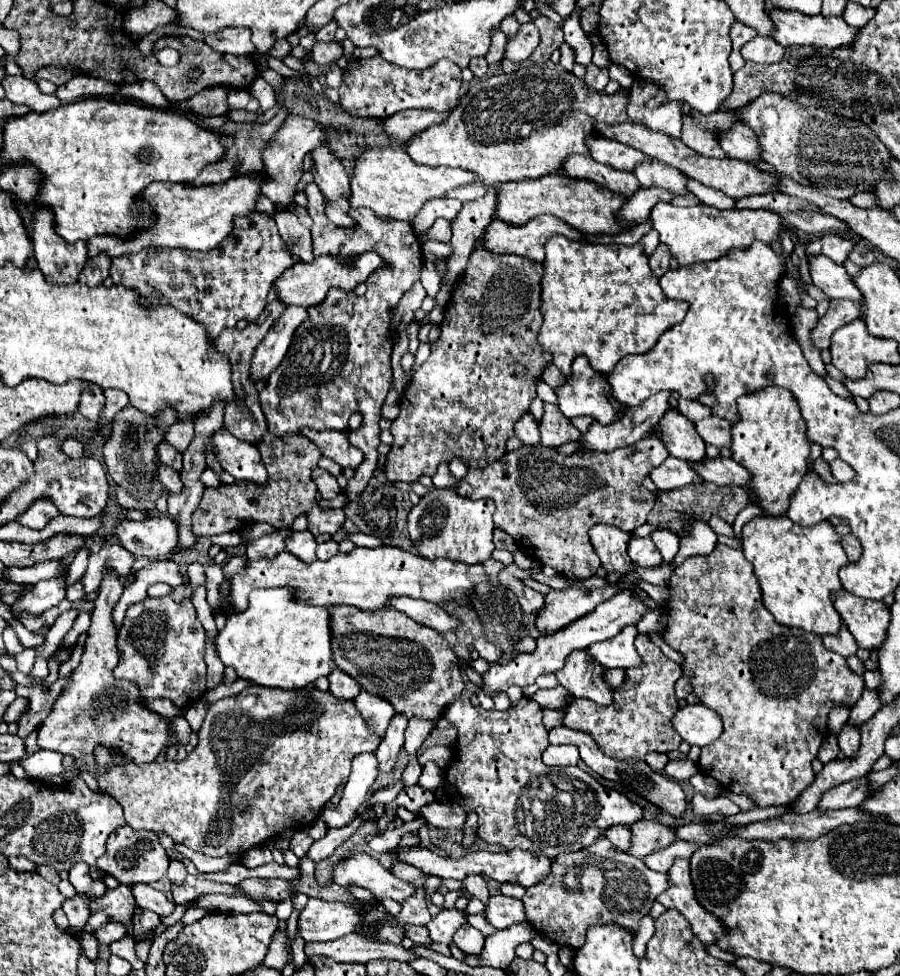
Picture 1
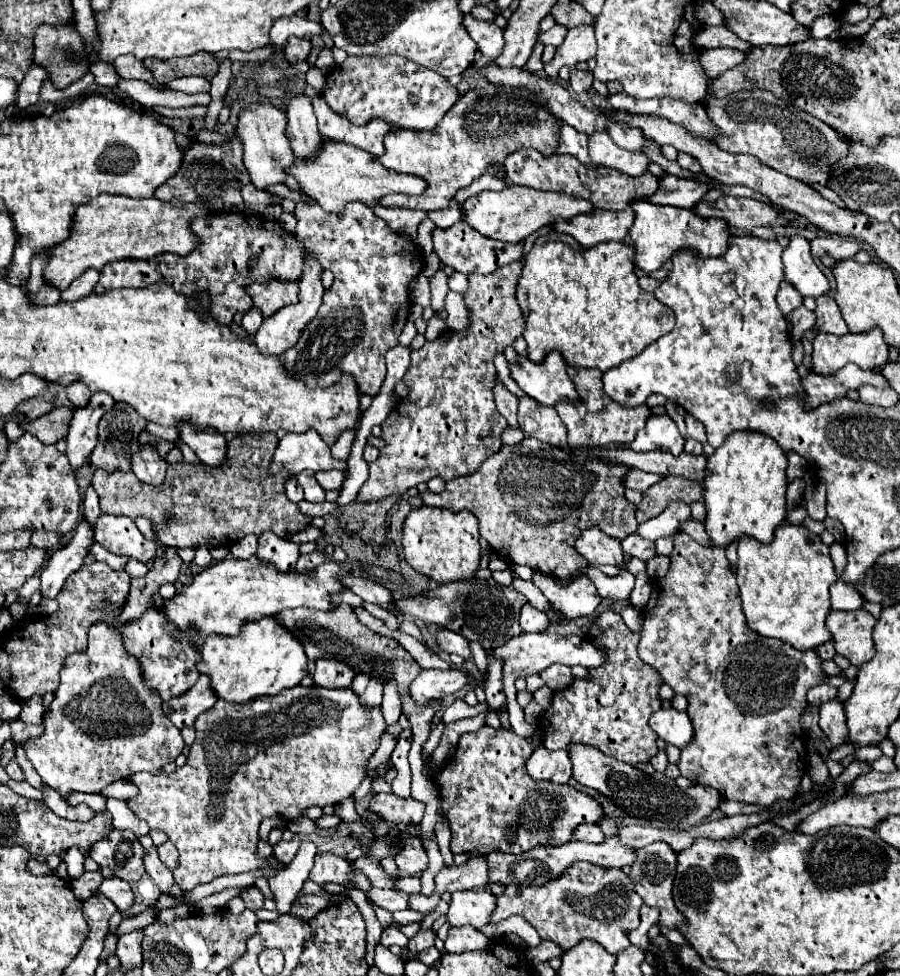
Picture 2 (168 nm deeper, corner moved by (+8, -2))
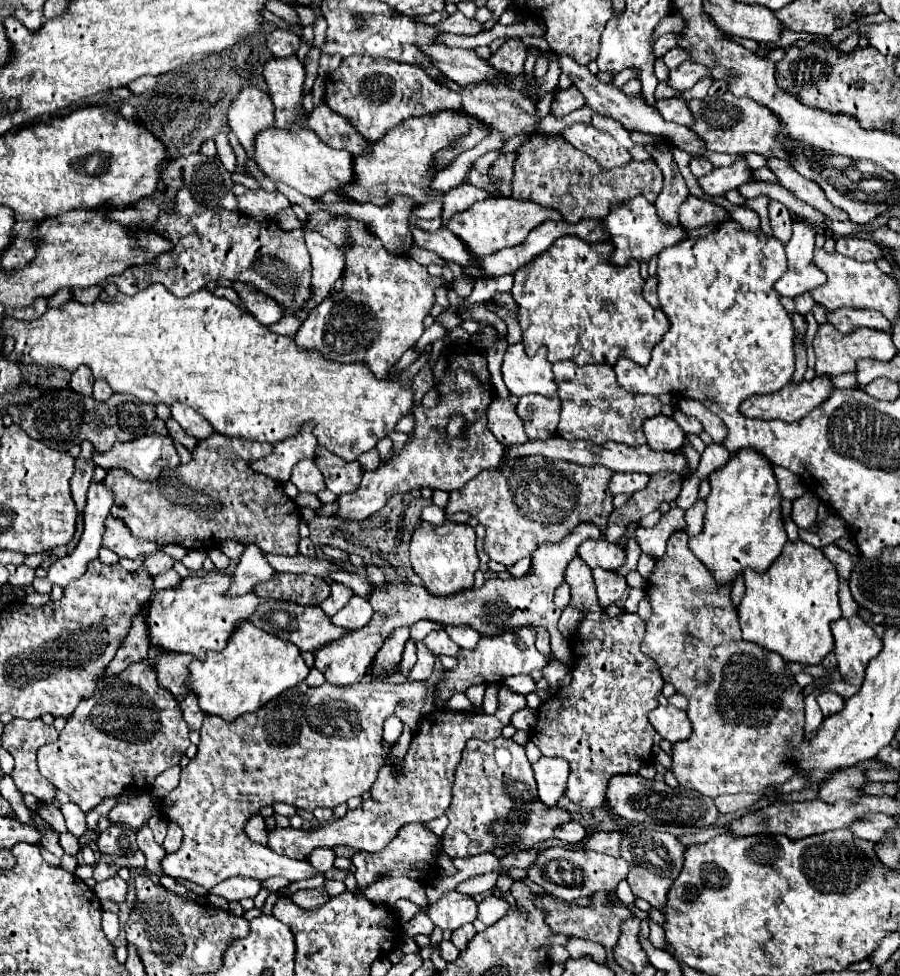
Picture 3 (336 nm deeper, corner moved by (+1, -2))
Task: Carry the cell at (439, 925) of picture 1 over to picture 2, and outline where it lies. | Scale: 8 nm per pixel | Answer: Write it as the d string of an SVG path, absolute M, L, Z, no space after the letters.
M428 929L428 931L418 931L418 933L408 941L406 947L408 947L410 955L418 955L418 953L422 953L424 949L432 947L432 945L434 945L434 939L436 939L436 935L434 935L432 929Z

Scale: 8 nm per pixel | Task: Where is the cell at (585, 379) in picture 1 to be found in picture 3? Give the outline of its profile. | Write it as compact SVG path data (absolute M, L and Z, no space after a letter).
M523 343L509 345L503 357L501 371L507 389L517 397L527 393L551 397L557 393L557 381L547 359L547 347L541 347L535 357L529 357Z

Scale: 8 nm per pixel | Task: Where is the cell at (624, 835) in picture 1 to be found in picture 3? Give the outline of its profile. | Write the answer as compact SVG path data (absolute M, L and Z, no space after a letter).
M569 821L569 823L565 823L555 835L557 835L561 841L567 841L567 843L581 843L583 839L587 839L589 831L587 831L581 823Z

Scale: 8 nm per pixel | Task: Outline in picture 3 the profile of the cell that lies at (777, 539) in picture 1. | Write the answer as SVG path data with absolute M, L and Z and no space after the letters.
M803 539L797 541L787 541L783 551L773 565L765 571L759 573L755 569L745 569L745 597L739 605L739 615L741 615L741 631L745 641L759 643L761 647L767 647L769 651L775 651L783 655L787 661L797 661L797 663L811 663L817 665L823 661L827 653L833 651L833 633L831 633L831 623L841 617L841 607L839 607L839 577L835 571L835 565L825 557L825 553Z

